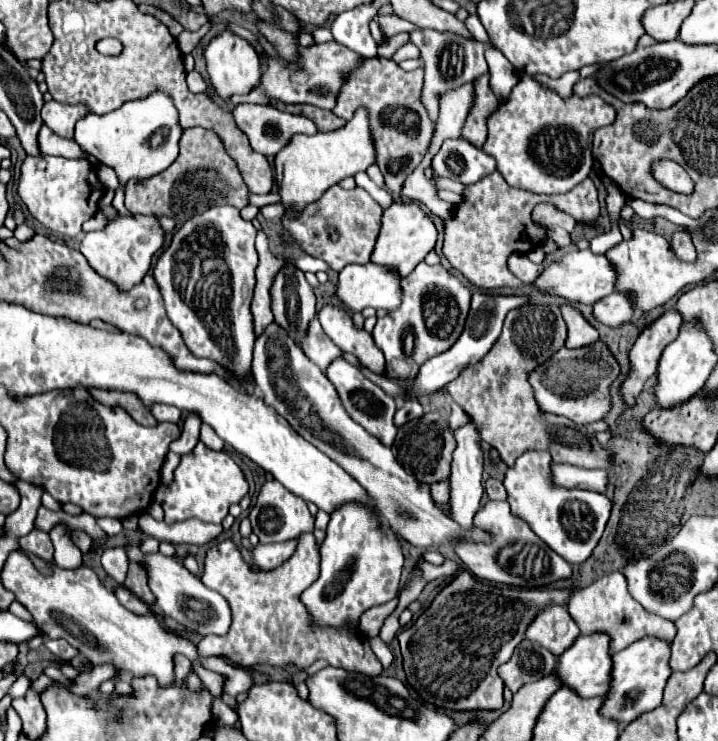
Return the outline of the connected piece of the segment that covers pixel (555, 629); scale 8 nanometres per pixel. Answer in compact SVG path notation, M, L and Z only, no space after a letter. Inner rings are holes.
M551 603L537 613L537 617L527 627L525 637L549 649L553 655L561 655L579 637L579 627L565 607Z

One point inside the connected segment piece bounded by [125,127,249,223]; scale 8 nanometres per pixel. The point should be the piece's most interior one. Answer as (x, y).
(203, 175)

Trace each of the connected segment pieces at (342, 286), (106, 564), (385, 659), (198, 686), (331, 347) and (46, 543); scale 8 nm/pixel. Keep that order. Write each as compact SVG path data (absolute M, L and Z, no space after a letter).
M373 261L365 263L365 265L357 265L351 263L341 271L341 281L339 281L339 289L337 289L337 297L339 301L349 307L353 313L361 311L365 307L375 307L375 309L397 309L401 305L401 281L403 277L399 275L397 269L389 269L383 265L377 265Z
M115 547L115 549L105 549L101 557L103 569L117 581L123 583L127 575L127 551L125 547Z
M376 636L369 641L372 651L381 662L383 668L388 668L394 659L388 645L382 642L379 636Z
M191 667L189 675L187 675L187 679L185 679L185 687L187 687L191 693L205 691L205 685L203 685L203 681L201 681L201 679L199 679L199 675L193 671L193 667Z
M317 319L311 321L311 331L307 333L307 339L303 341L303 351L321 369L327 369L335 359L343 355L343 351L319 327Z
M33 529L27 537L19 539L19 545L23 551L35 551L39 559L53 563L53 543L49 539L49 533L41 529Z

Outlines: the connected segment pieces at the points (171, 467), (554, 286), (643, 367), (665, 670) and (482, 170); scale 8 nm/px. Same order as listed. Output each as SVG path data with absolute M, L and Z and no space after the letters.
M171 451L167 454L161 468L161 482L163 484L168 485L173 480L173 473L180 462L180 458L180 455Z
M589 249L571 251L561 261L545 267L545 271L537 279L539 289L559 295L559 297L567 299L569 303L589 303L589 305L593 305L595 301L599 301L605 295L611 295L615 291L615 285L617 285L617 271L615 271L613 263L607 259L607 255L597 255Z
M667 309L659 319L643 327L633 349L629 351L631 373L621 387L621 395L629 407L635 403L635 397L641 393L643 383L651 375L655 375L661 353L671 341L677 339L681 323L683 323L681 313L677 309Z
M643 637L623 651L613 655L613 685L609 689L609 699L603 705L603 715L615 715L621 723L631 723L639 715L655 709L663 701L663 689L671 675L669 667L671 643L659 637Z
M445 139L439 153L433 157L433 169L439 177L473 185L491 171L497 163L485 151L471 147L465 139Z

